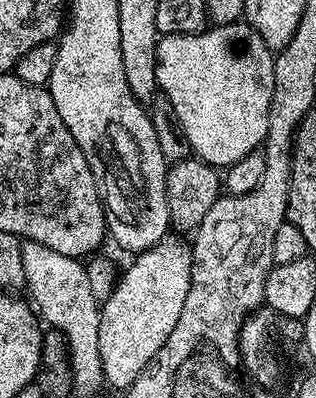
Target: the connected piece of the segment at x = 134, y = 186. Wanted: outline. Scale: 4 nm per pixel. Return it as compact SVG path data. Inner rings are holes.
M83 16L83 32L91 28L91 40L71 56L71 64L79 60L79 68L87 68L87 76L83 76L83 84L87 84L87 92L83 96L75 96L67 84L75 84L71 76L59 76L59 72L67 72L71 64L67 64L67 56L63 56L58 48L55 49L55 61L53 62L53 74L49 91L53 102L57 106L57 114L61 114L61 122L69 126L69 134L81 146L89 166L93 170L96 181L101 182L101 195L106 211L112 221L119 220L119 224L112 223L109 228L109 236L116 240L121 247L132 254L140 254L148 248L158 244L168 235L171 215L167 210L167 198L165 183L167 178L168 161L163 161L163 148L159 145L159 136L151 125L151 120L146 116L140 101L129 90L129 82L125 78L125 66L121 62L121 22L115 24L115 20L103 20L103 16L91 16L91 24L87 24L87 16ZM107 28L115 28L115 48L103 40L103 32Z

